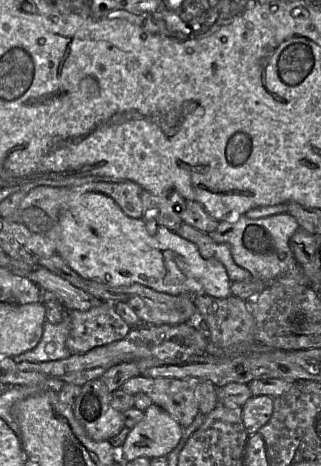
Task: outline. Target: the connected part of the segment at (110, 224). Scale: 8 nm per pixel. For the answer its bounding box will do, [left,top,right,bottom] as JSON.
[58,193,231,298]

